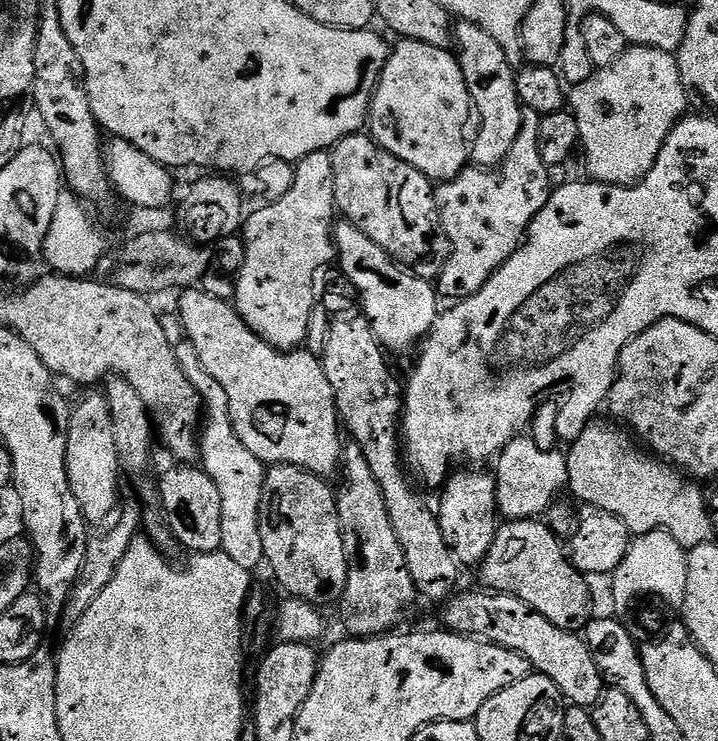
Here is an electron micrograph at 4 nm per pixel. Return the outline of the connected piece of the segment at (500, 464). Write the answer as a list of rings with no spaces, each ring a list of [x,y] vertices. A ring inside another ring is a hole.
[[[528,434],[515,436],[495,457],[496,506],[501,517],[508,520],[534,520],[543,517],[553,504],[556,496],[565,491],[568,482],[568,465],[552,464],[552,456],[543,452]]]

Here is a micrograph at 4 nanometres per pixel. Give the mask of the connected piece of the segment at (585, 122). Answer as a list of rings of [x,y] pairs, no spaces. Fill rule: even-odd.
[[[632,46],[624,51],[613,64],[605,68],[596,68],[593,73],[593,76],[585,75],[580,83],[575,85],[570,92],[570,111],[578,122],[578,134],[580,135],[579,147],[582,149],[582,152],[584,148],[584,164],[588,167],[589,174],[592,175],[589,177],[598,184],[622,184],[625,186],[636,184],[639,180],[643,180],[646,174],[650,174],[650,170],[654,166],[654,162],[658,158],[662,146],[668,136],[671,135],[676,123],[679,120],[683,120],[686,113],[689,111],[688,99],[690,99],[690,93],[688,89],[684,87],[684,83],[680,77],[678,62],[676,61],[675,55],[671,52],[663,52],[657,48]]]

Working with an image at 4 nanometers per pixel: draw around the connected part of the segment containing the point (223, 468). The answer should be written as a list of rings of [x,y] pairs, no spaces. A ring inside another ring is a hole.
[[[181,342],[174,348],[176,360],[180,364],[182,374],[194,386],[200,395],[202,405],[202,431],[198,436],[198,456],[202,461],[204,473],[218,486],[218,494],[222,498],[222,542],[220,551],[225,552],[238,566],[249,570],[256,570],[259,564],[265,563],[260,537],[260,503],[262,502],[262,486],[266,465],[238,438],[236,428],[230,418],[230,402],[226,398],[226,390],[206,374],[202,362],[198,362],[198,354],[194,346]]]

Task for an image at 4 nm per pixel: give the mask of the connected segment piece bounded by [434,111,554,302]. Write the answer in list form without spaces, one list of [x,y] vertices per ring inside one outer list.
[[[525,111],[524,121],[518,130],[518,138],[514,146],[510,146],[510,154],[500,163],[498,170],[477,170],[465,167],[453,180],[443,181],[435,189],[436,207],[438,209],[438,228],[448,239],[448,261],[443,261],[438,277],[438,292],[441,297],[449,296],[449,301],[465,300],[467,296],[478,294],[482,286],[495,272],[520,249],[528,235],[528,227],[534,218],[544,209],[554,184],[548,181],[549,165],[542,162],[540,153],[540,122],[538,113]]]

